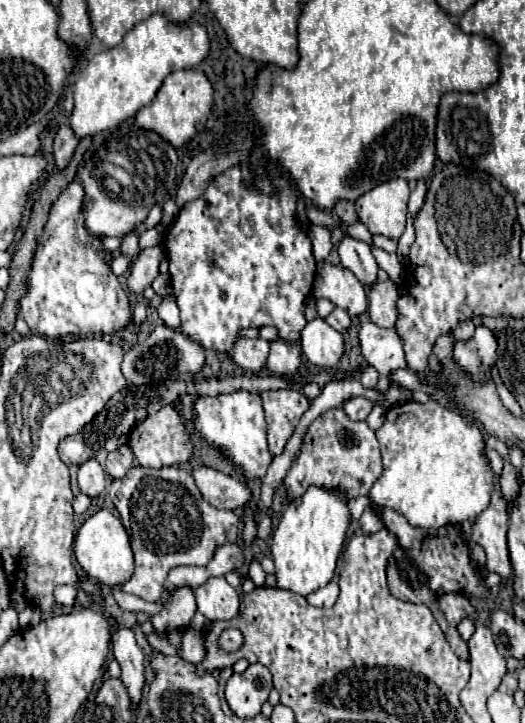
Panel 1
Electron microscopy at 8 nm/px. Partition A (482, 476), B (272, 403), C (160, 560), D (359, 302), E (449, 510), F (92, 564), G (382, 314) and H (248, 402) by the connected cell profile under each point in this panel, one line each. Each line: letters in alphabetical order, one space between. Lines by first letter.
A E
B
C
D
F
G
H

